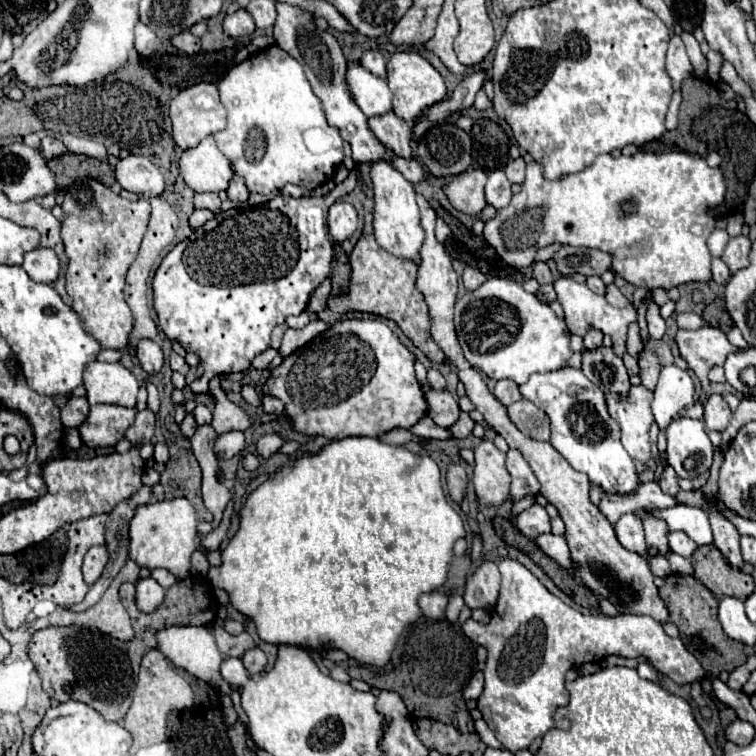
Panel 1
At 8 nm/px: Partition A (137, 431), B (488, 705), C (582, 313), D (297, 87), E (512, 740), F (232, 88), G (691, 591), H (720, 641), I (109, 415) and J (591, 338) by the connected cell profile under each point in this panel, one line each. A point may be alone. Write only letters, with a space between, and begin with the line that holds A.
A
B E
C
D F
G H
I
J

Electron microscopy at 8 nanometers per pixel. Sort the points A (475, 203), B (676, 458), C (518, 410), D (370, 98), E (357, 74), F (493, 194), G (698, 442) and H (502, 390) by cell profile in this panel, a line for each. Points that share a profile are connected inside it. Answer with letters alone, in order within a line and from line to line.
A
B G
C
D E
F
H

